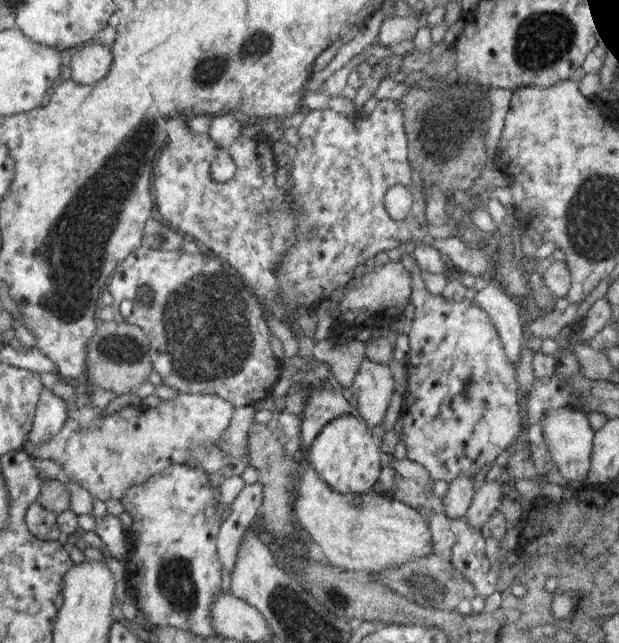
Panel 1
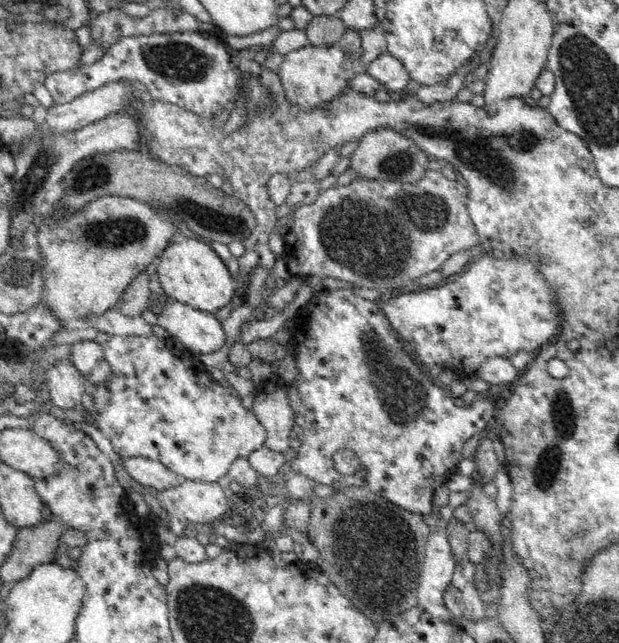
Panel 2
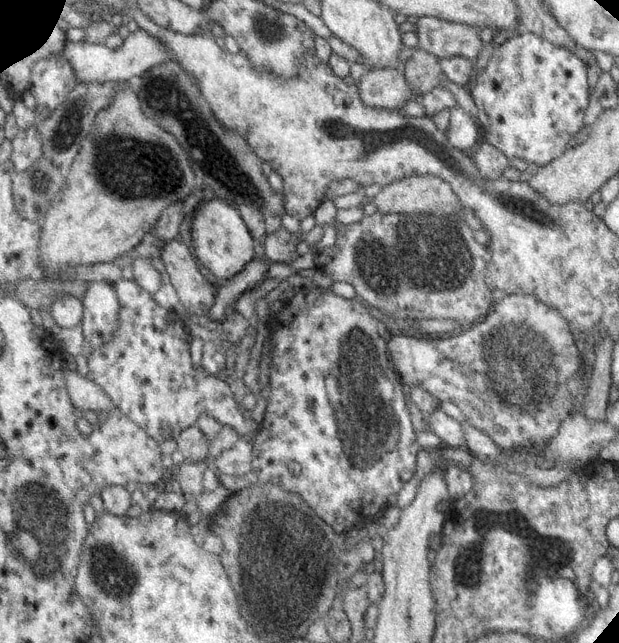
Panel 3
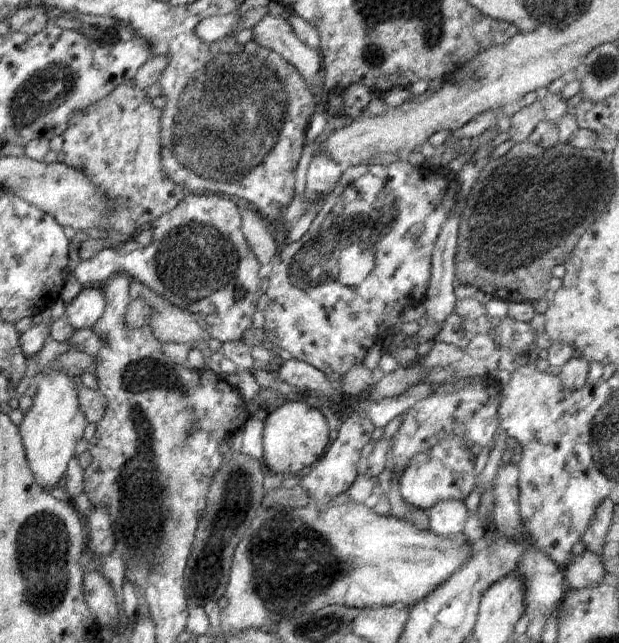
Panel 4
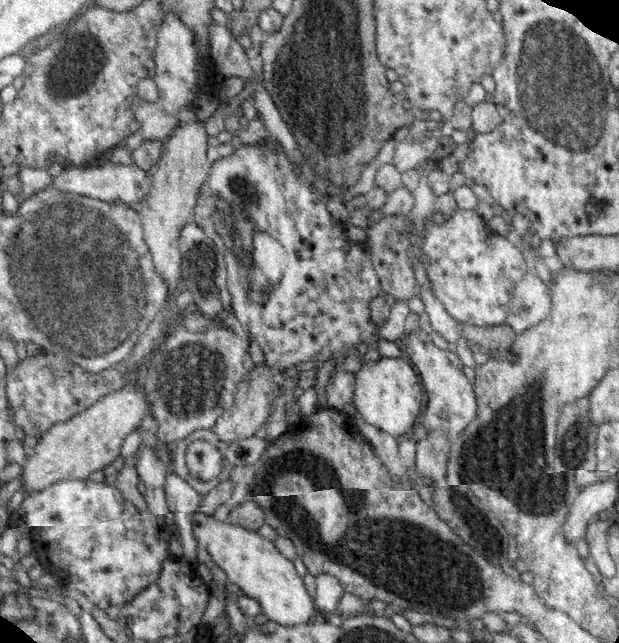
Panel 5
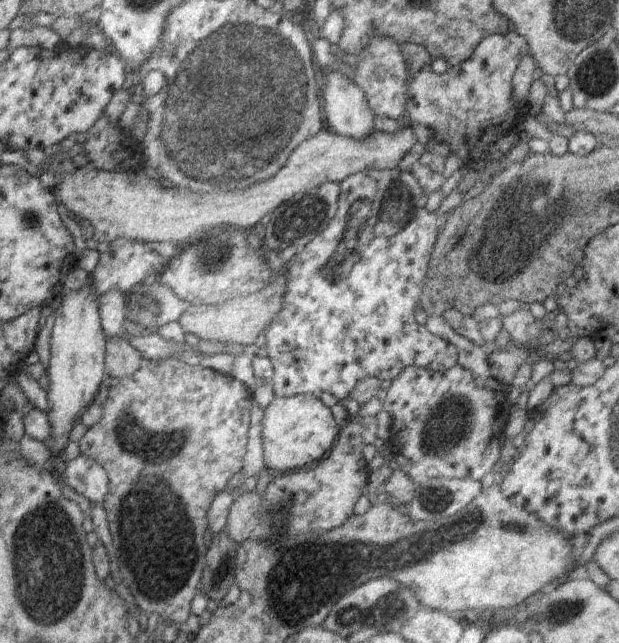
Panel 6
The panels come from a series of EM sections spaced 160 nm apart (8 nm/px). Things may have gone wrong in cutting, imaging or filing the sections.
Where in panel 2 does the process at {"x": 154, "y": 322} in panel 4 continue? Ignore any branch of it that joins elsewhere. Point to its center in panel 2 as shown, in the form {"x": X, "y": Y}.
{"x": 385, "y": 155}

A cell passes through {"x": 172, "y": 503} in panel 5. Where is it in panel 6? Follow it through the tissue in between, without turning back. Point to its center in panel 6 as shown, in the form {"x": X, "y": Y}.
{"x": 111, "y": 307}

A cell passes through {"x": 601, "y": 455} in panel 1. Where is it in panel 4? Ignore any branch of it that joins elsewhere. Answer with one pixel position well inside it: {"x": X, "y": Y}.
{"x": 585, "y": 570}

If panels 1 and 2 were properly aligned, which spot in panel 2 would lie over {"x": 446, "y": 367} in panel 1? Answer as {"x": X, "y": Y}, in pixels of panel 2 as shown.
{"x": 184, "y": 405}

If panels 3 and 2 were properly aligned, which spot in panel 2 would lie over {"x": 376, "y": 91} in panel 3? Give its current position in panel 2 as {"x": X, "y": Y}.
{"x": 290, "y": 83}

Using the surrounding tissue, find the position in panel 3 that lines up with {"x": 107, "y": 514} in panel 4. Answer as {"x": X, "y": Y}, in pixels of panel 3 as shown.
{"x": 268, "y": 45}

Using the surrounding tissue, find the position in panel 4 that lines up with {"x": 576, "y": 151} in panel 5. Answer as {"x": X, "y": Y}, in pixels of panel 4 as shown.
{"x": 601, "y": 468}

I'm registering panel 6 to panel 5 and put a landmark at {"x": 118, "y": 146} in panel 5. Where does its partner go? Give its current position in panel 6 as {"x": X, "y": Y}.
{"x": 366, "y": 75}

